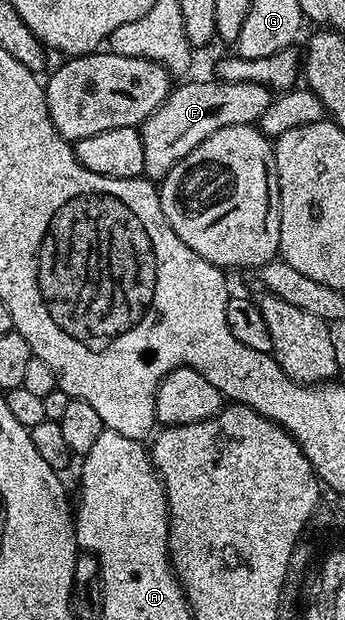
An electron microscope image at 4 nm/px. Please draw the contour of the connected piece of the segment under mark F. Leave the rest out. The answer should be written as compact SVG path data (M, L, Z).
M184 83L173 86L166 101L138 130L142 137L142 149L146 153L144 175L153 181L165 179L174 165L182 161L210 133L230 125L259 124L262 113L270 109L273 92L257 83Z

